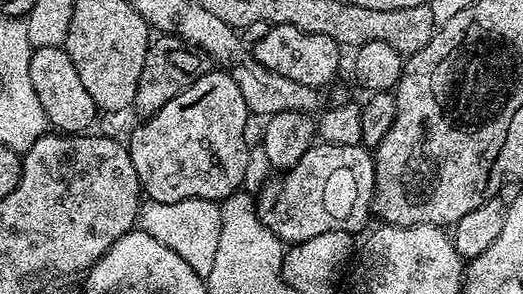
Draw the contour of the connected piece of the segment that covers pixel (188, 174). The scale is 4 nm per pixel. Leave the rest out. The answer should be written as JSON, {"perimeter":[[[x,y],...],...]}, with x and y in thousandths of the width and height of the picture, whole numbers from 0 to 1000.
{"perimeter":[[[402,235],[392,255],[384,255],[350,316],[327,330],[312,371],[304,371],[296,388],[283,395],[254,446],[254,463],[243,473],[243,497],[250,520],[250,561],[258,561],[258,588],[270,619],[270,646],[283,673],[314,690],[333,690],[335,684],[358,684],[359,677],[403,677],[421,684],[438,663],[449,660],[463,646],[468,592],[476,582],[476,486],[468,476],[468,415],[478,415],[480,395],[472,357],[465,344],[465,316],[457,316],[457,289],[438,259],[436,241],[428,235]]]}

